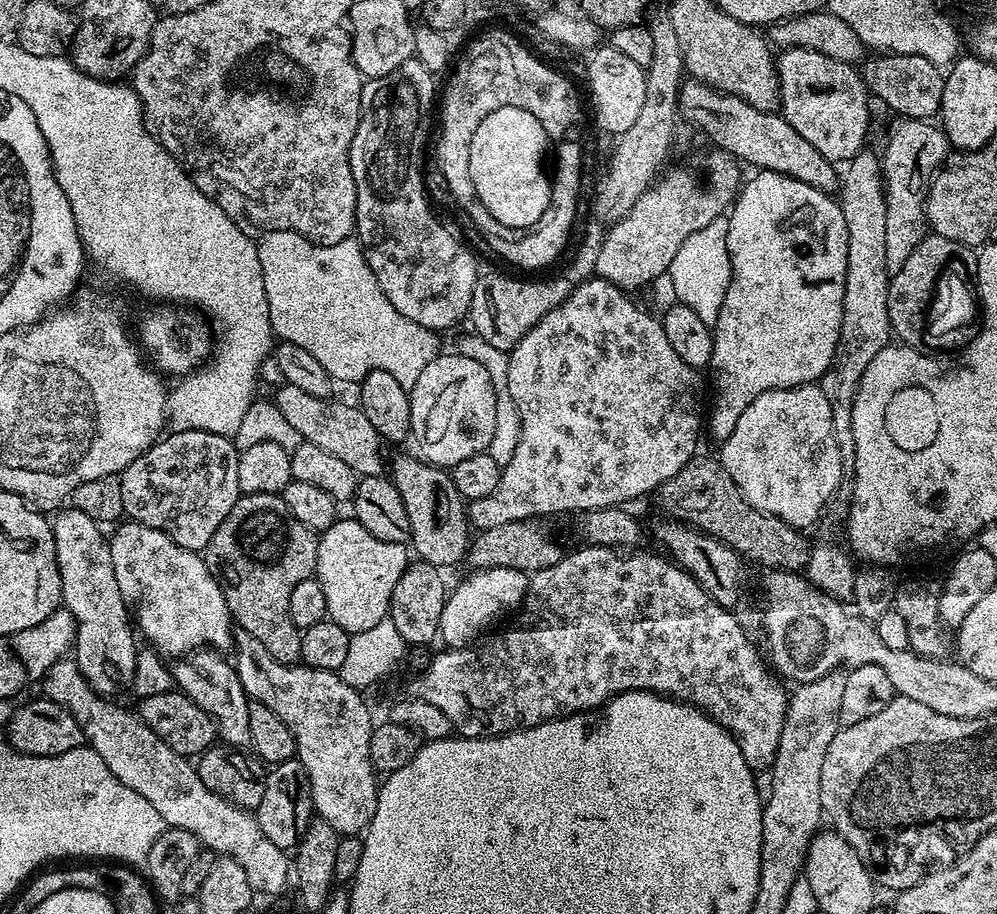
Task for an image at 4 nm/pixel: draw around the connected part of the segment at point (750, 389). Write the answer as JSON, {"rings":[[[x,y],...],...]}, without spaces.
{"rings":[[[766,172],[755,173],[752,181],[741,187],[728,216],[728,252],[732,255],[732,281],[726,290],[726,298],[722,298],[722,306],[718,310],[718,318],[712,328],[712,362],[710,373],[716,383],[716,397],[711,397],[710,411],[706,416],[706,432],[723,442],[730,438],[738,418],[742,418],[742,410],[754,402],[754,398],[763,392],[775,388],[797,388],[800,384],[815,384],[826,374],[830,362],[834,358],[834,350],[838,346],[840,327],[842,326],[842,310],[844,309],[844,287],[846,286],[846,266],[848,265],[848,231],[846,218],[842,214],[839,203],[829,193],[814,190],[814,186],[806,186],[806,182],[798,182],[786,174]]]}

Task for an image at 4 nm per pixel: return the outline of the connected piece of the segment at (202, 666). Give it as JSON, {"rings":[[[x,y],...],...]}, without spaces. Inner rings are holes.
{"rings":[[[201,650],[177,659],[171,665],[175,687],[185,696],[198,702],[206,714],[216,723],[219,739],[225,745],[244,750],[252,743],[250,736],[250,701],[235,667],[224,661],[225,657],[215,650]]]}

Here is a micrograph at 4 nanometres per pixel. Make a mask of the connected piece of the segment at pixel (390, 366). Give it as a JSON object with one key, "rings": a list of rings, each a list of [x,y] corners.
{"rings":[[[286,230],[267,232],[259,241],[258,258],[262,262],[262,282],[266,282],[266,302],[270,306],[270,322],[272,323],[273,333],[281,341],[293,343],[294,346],[302,347],[307,353],[314,354],[314,357],[318,358],[319,365],[326,370],[333,381],[339,382],[343,378],[344,356],[348,356],[350,371],[363,374],[374,370],[386,370],[403,388],[411,390],[414,382],[418,382],[418,374],[422,374],[422,370],[426,370],[426,366],[430,366],[430,362],[434,362],[434,358],[441,355],[440,340],[436,337],[439,335],[433,329],[418,326],[418,322],[410,322],[410,318],[398,314],[398,310],[394,310],[394,306],[390,306],[390,298],[386,298],[386,294],[382,294],[382,286],[378,286],[378,282],[366,262],[364,248],[359,239],[349,238],[342,242],[334,242],[334,246],[322,246],[321,244],[312,243],[307,236],[300,236],[297,232],[287,232]]]}

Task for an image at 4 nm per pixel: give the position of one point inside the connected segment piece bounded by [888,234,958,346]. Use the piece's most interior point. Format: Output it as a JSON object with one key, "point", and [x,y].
{"point":[910,291]}

